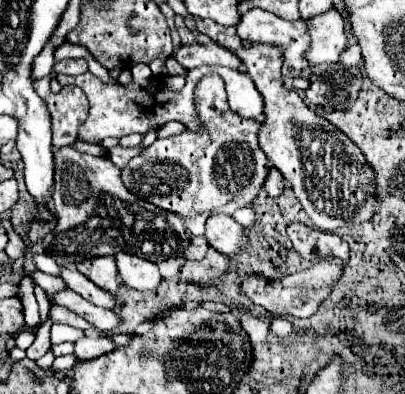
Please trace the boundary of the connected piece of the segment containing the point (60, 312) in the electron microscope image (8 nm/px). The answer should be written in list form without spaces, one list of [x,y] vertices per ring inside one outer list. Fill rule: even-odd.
[[[61,305],[53,307],[49,313],[51,313],[51,317],[53,317],[53,323],[67,323],[67,325],[73,325],[73,327],[83,329],[85,333],[89,333],[89,331],[93,329],[93,325],[91,325],[87,319],[83,321],[83,317],[77,317],[77,313],[73,313],[71,309],[65,309],[65,307],[61,307]]]

